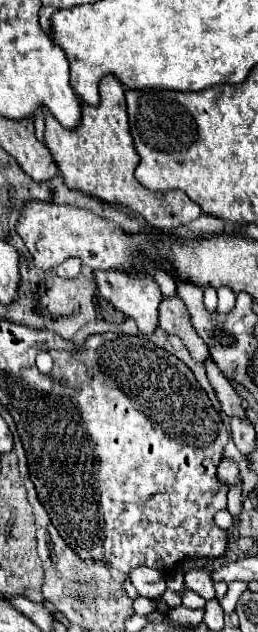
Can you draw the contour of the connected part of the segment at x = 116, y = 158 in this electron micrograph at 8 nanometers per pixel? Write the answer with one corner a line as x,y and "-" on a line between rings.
114,74
104,76
100,82
100,104
90,106
82,102
82,118
78,128
64,128
48,110
42,110
46,118
46,134
44,142
52,152
54,162
58,164
68,188
82,190
84,194
96,196
110,204
120,204
142,216
150,226
160,230
174,230
178,226
190,224
192,220
202,216
202,208
192,202
180,190
154,192
142,188
142,184
134,178
134,170
138,166
138,154
134,148
134,140
128,128
126,102
122,82
116,80

